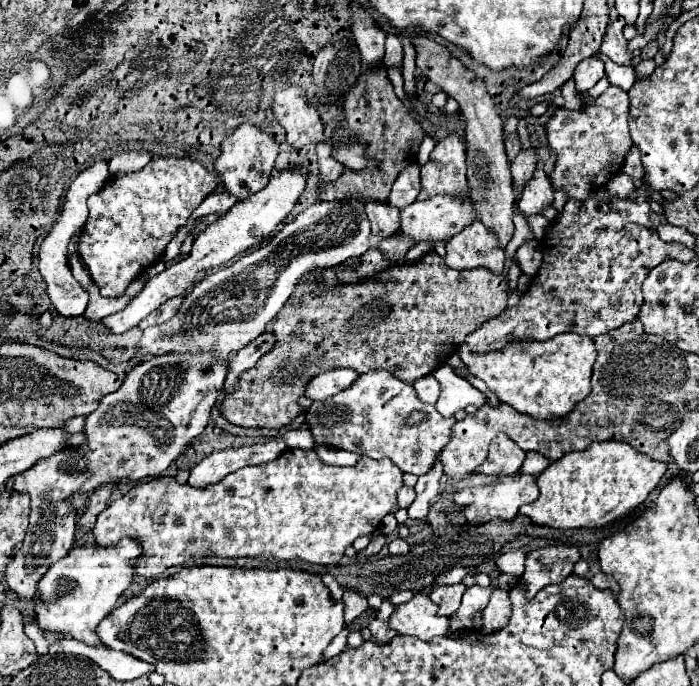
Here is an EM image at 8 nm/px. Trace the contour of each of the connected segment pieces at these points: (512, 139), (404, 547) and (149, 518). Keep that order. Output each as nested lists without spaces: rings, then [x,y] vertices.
[[[517,134],[505,138],[505,152],[507,152],[509,162],[513,162],[515,160],[515,154],[521,152],[521,142],[519,142],[519,136]]]
[[[397,538],[388,544],[388,550],[390,555],[405,555],[411,548],[405,540]]]
[[[295,448],[295,450],[285,450],[285,454],[279,456],[277,460],[273,460],[273,462],[267,462],[267,464],[261,464],[261,466],[245,466],[245,468],[233,472],[233,474],[227,474],[221,482],[209,484],[205,488],[195,488],[191,484],[179,484],[173,476],[157,476],[157,478],[147,480],[147,482],[139,482],[125,496],[121,496],[113,504],[109,504],[97,516],[97,524],[93,528],[93,538],[95,538],[95,542],[99,546],[115,546],[121,538],[133,538],[133,540],[137,540],[145,552],[137,558],[137,562],[133,564],[133,570],[135,570],[137,576],[149,576],[149,578],[151,576],[161,576],[167,568],[183,564],[189,558],[203,558],[203,556],[221,556],[221,558],[257,556],[257,558],[263,558],[263,560],[273,560],[273,558],[277,558],[277,560],[293,560],[293,558],[301,558],[301,560],[311,562],[311,564],[335,566],[343,558],[345,548],[351,546],[355,538],[367,536],[367,534],[371,534],[373,530],[379,528],[383,516],[389,514],[397,506],[397,490],[401,486],[403,486],[403,472],[389,458],[373,460],[373,458],[361,456],[361,460],[355,466],[329,466],[329,464],[323,464],[313,450],[297,450]]]

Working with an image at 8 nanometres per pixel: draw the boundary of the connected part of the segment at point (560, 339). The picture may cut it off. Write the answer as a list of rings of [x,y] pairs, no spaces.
[[[575,332],[557,334],[545,342],[513,340],[505,350],[489,354],[471,354],[467,344],[462,343],[458,353],[469,372],[481,378],[501,402],[539,420],[565,416],[577,402],[587,398],[591,392],[591,370],[597,358],[595,342],[589,336]]]

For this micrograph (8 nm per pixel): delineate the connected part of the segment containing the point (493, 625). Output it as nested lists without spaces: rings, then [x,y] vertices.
[[[495,588],[491,592],[491,600],[483,610],[481,622],[475,624],[481,632],[495,632],[507,624],[507,618],[511,614],[511,604],[509,604],[509,592]]]

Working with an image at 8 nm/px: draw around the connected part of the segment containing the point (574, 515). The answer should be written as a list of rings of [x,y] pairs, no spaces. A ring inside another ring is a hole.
[[[617,440],[593,442],[587,450],[569,452],[563,458],[551,462],[537,478],[539,498],[519,508],[535,524],[551,528],[587,528],[605,526],[645,502],[649,492],[659,484],[667,472],[665,462],[645,458],[633,446]]]

